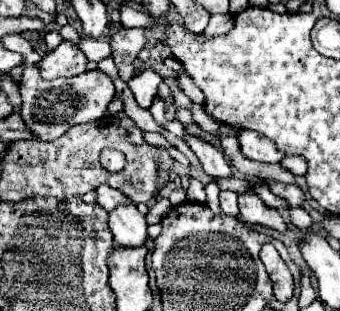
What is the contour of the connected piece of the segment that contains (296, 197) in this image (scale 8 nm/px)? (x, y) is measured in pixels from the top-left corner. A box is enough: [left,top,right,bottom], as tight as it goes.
[265,179,305,207]

